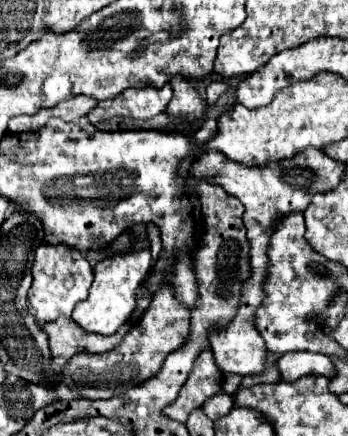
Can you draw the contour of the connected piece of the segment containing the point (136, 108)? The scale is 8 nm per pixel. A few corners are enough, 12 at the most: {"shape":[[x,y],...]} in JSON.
{"shape":[[170,85],[124,91],[98,102],[87,118],[152,119],[172,99]]}

